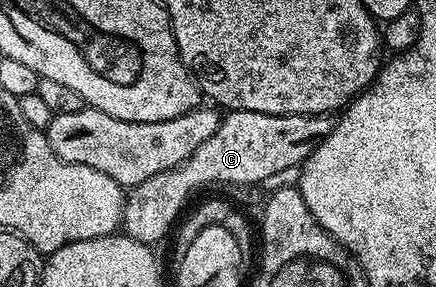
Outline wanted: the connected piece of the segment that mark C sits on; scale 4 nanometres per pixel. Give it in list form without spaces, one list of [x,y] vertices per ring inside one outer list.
[[[250,110],[229,111],[221,119],[218,130],[214,130],[214,134],[210,138],[206,138],[206,142],[202,142],[202,146],[198,146],[198,150],[194,150],[194,154],[190,154],[190,158],[186,158],[186,162],[182,162],[176,168],[166,170],[162,174],[156,174],[154,178],[148,178],[146,182],[142,182],[125,195],[123,235],[134,238],[143,244],[156,246],[156,243],[168,231],[168,235],[173,231],[174,225],[181,219],[182,213],[185,211],[184,203],[191,198],[195,188],[204,188],[207,184],[260,186],[263,179],[269,177],[270,174],[287,173],[287,168],[299,169],[308,159],[308,155],[330,135],[333,123],[331,115],[275,116],[274,114],[258,114]]]

